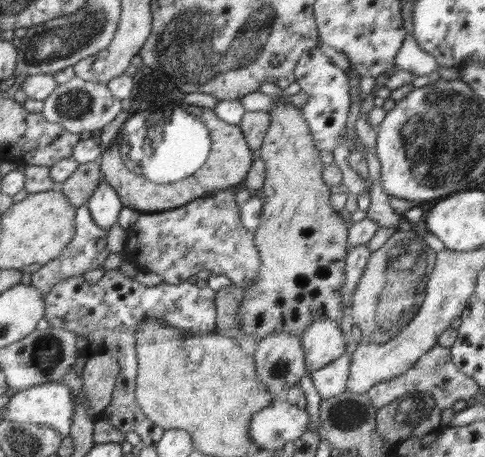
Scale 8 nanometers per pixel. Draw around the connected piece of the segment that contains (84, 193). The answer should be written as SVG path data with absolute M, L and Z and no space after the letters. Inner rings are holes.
M99 160L79 164L77 169L64 182L58 184L69 202L75 207L87 204L87 200L101 183L102 174Z

